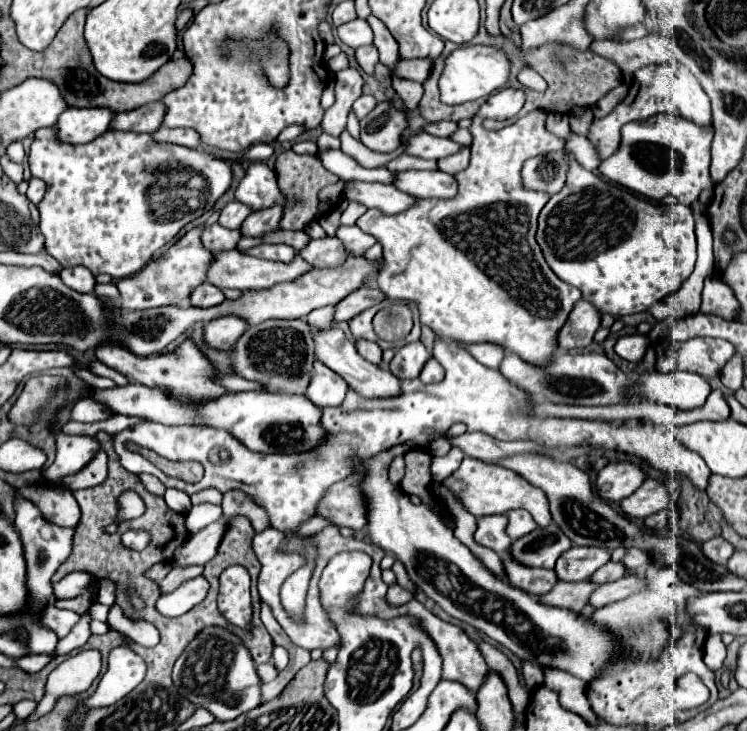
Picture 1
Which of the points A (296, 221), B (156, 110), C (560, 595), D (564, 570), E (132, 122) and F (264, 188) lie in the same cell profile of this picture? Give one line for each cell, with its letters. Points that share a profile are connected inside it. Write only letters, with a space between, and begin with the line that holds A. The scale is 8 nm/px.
A
B E
C
D
F

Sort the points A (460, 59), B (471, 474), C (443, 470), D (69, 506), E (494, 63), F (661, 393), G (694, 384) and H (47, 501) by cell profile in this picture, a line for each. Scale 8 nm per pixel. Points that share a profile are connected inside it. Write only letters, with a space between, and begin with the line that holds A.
A E
B
C
D H
F G

